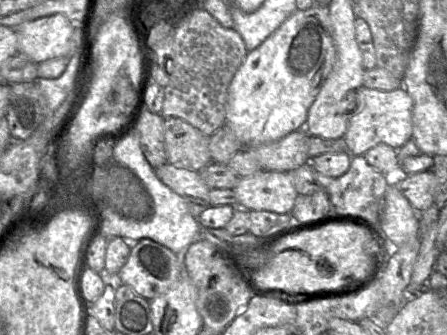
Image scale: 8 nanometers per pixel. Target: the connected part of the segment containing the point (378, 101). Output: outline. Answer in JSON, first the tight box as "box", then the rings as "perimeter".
{"box":[343,86,413,156],"perimeter":[[[363,86],[355,90],[355,92],[358,94],[360,101],[363,101],[363,108],[350,119],[343,137],[348,146],[348,152],[352,156],[364,155],[378,144],[387,144],[398,150],[412,139],[413,99],[405,88],[400,87],[393,91],[381,91]]]}

